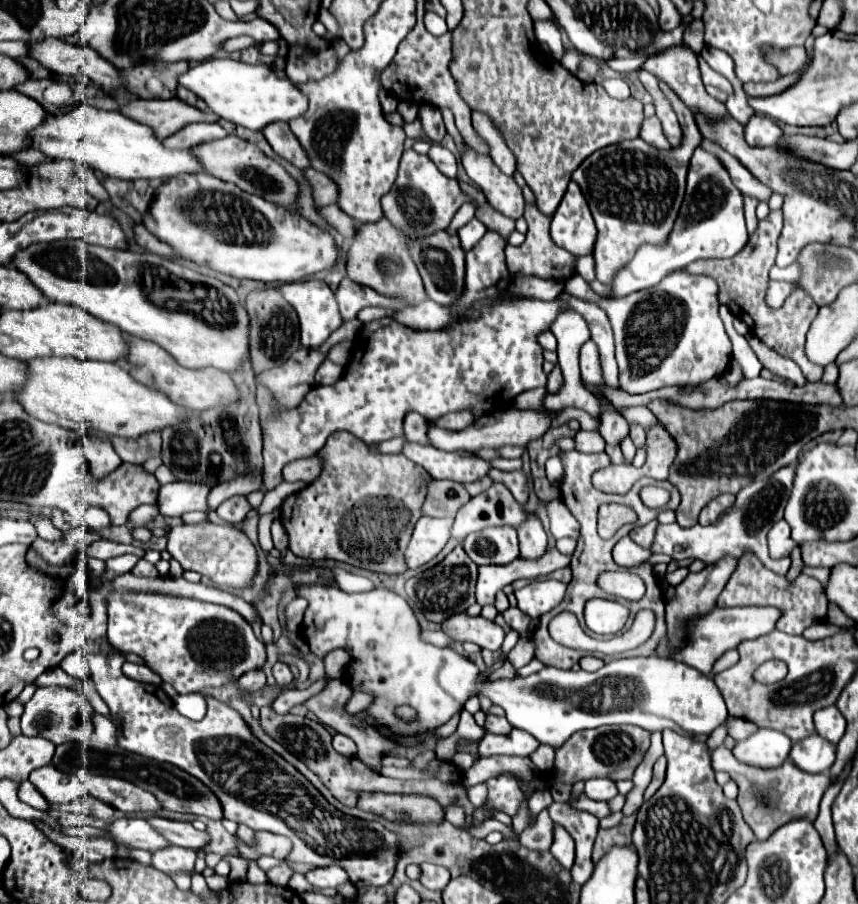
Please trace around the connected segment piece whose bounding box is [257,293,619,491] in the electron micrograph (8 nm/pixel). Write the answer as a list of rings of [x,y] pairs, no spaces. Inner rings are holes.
[[[561,293],[555,301],[537,301],[537,299],[517,299],[507,301],[499,299],[493,309],[485,309],[481,319],[477,321],[455,321],[443,331],[415,331],[399,321],[389,321],[383,327],[383,319],[365,323],[359,341],[355,343],[353,357],[347,365],[345,375],[335,385],[319,385],[311,389],[301,405],[289,411],[275,411],[273,397],[261,383],[257,383],[257,405],[259,405],[259,421],[263,429],[263,459],[265,459],[265,489],[277,487],[281,481],[281,469],[297,459],[313,457],[327,441],[329,435],[335,431],[349,431],[365,443],[381,443],[391,437],[404,437],[403,415],[415,411],[423,415],[427,421],[437,421],[439,417],[459,411],[471,409],[475,415],[487,415],[493,411],[503,410],[505,402],[512,402],[519,393],[545,387],[547,375],[543,371],[543,349],[537,343],[537,335],[553,323],[559,311],[563,309],[577,309],[589,323],[591,339],[597,341],[601,367],[605,375],[605,385],[619,389],[619,371],[615,361],[615,347],[613,347],[613,331],[605,311],[593,303],[581,301],[571,297],[569,293]]]

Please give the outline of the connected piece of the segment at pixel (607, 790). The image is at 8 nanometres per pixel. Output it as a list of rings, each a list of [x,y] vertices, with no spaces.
[[[589,779],[585,781],[585,795],[595,801],[609,801],[617,795],[617,787],[611,779]]]

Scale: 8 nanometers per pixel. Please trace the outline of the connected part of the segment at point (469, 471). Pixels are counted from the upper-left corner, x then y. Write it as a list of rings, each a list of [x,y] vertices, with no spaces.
[[[405,441],[403,451],[407,459],[421,465],[433,479],[451,479],[457,483],[473,483],[485,477],[493,467],[485,459],[499,459],[501,455],[493,447],[485,447],[479,451],[479,457],[463,457],[459,453],[439,451],[431,445],[421,445],[413,441]]]

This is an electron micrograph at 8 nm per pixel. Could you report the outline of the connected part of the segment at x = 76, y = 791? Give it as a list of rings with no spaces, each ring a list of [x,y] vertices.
[[[51,763],[31,771],[31,783],[43,793],[43,797],[51,805],[69,803],[73,799],[87,795],[87,789],[81,785],[75,773],[61,773],[59,769],[53,769]]]

